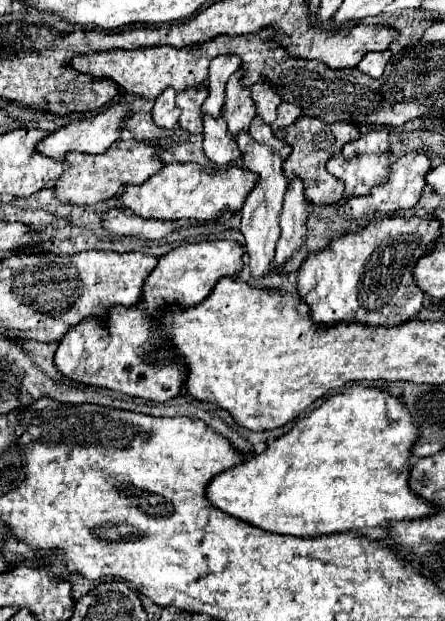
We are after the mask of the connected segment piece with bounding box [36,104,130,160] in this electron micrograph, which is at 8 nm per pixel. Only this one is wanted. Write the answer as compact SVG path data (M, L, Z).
M114 104L110 108L104 108L100 110L98 114L88 114L84 118L76 118L72 120L70 124L50 132L50 136L42 138L38 144L36 144L36 150L42 154L42 156L50 156L50 158L62 158L66 152L88 152L88 154L100 154L100 152L106 152L106 148L118 140L118 132L120 132L120 124L128 118L128 112L130 108L126 104Z

